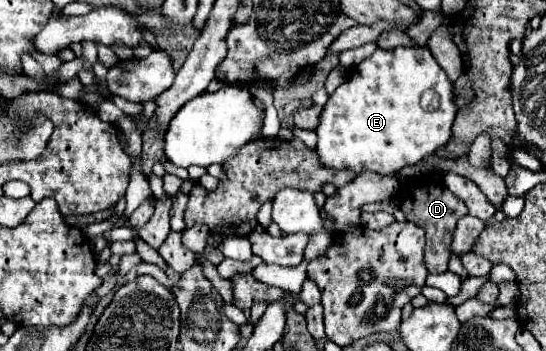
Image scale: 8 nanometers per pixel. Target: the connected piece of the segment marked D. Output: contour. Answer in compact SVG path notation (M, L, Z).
M421 188L406 189L398 191L400 202L400 210L404 212L404 216L412 222L416 222L418 226L422 226L426 230L426 246L424 246L424 266L428 268L430 274L442 274L448 270L448 260L450 260L450 240L452 240L452 232L454 232L454 224L468 214L466 204L455 196L447 188Z

